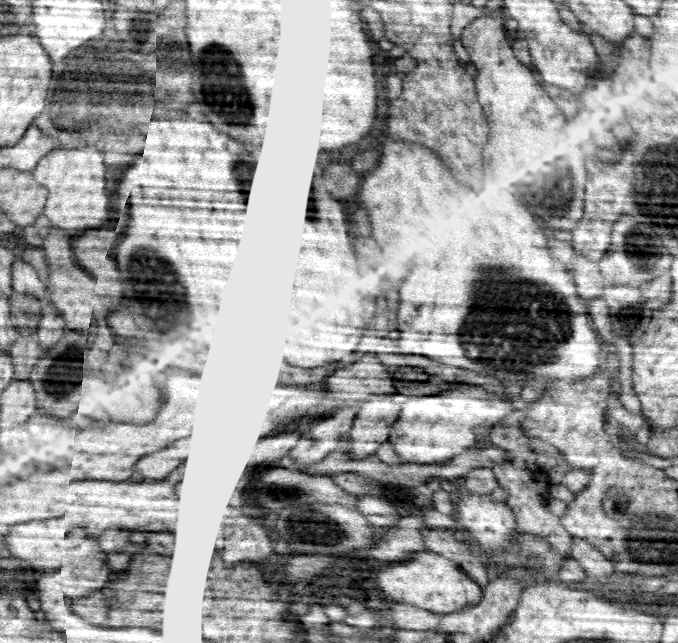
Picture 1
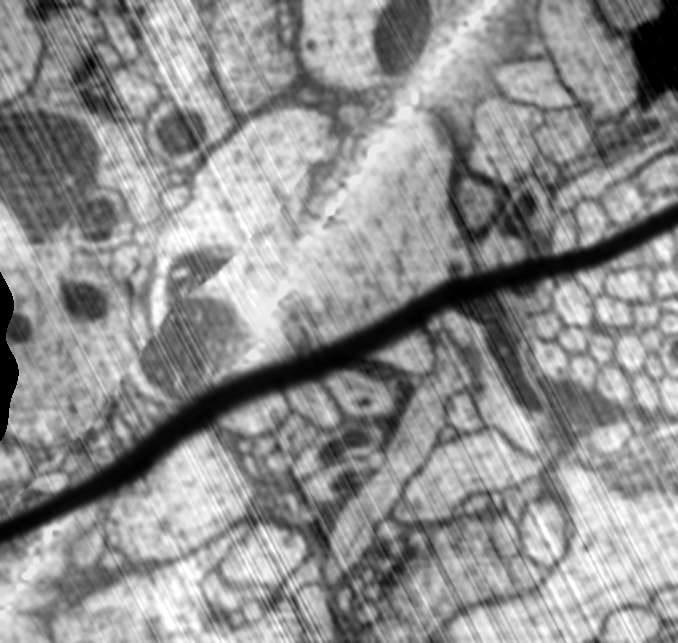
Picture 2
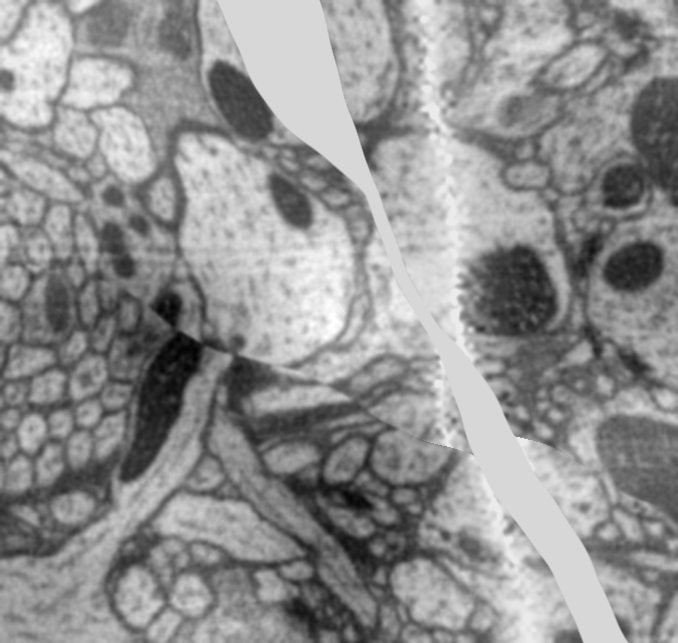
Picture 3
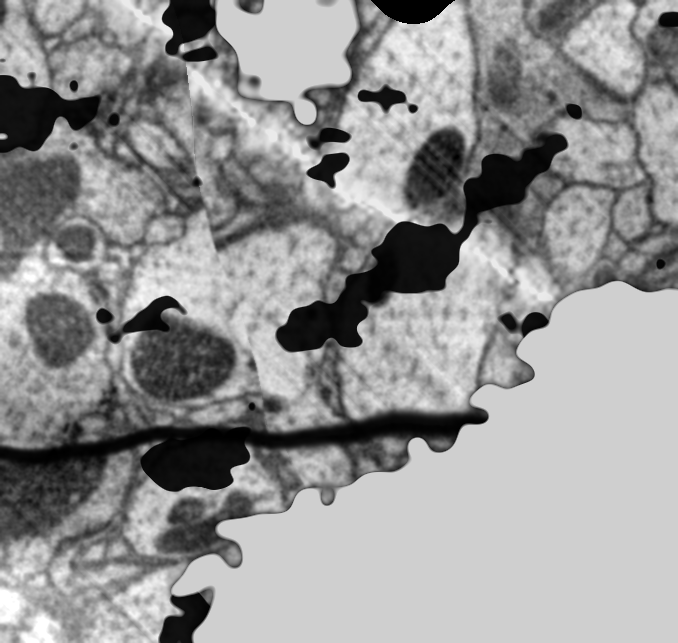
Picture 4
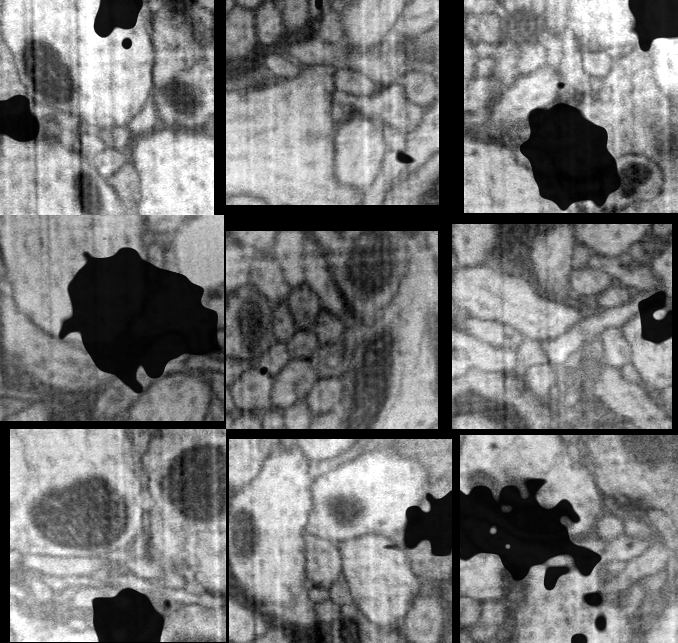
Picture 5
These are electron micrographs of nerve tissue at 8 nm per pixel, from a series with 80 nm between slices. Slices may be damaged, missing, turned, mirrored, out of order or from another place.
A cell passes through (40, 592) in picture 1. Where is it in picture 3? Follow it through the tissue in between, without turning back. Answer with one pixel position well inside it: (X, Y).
(139, 600)

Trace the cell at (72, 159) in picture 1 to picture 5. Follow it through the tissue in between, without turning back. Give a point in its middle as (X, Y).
(382, 583)

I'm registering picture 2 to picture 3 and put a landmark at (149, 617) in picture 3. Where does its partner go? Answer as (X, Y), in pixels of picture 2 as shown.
(540, 568)

